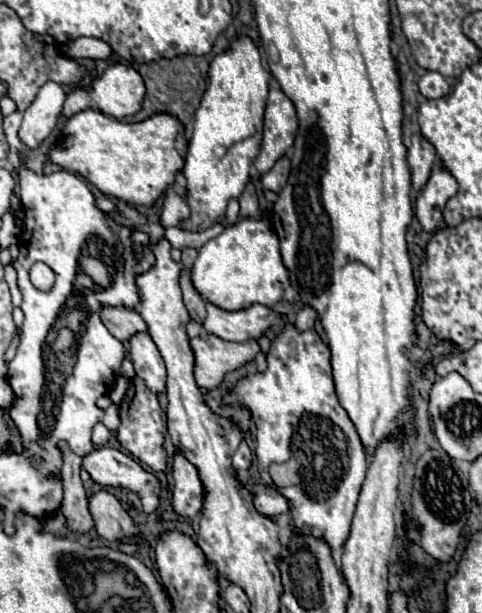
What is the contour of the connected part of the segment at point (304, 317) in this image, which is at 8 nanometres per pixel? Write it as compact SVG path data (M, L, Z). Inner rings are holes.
M302 307L300 313L296 315L296 321L294 321L294 327L298 331L308 331L316 325L316 313L312 311L312 307Z

